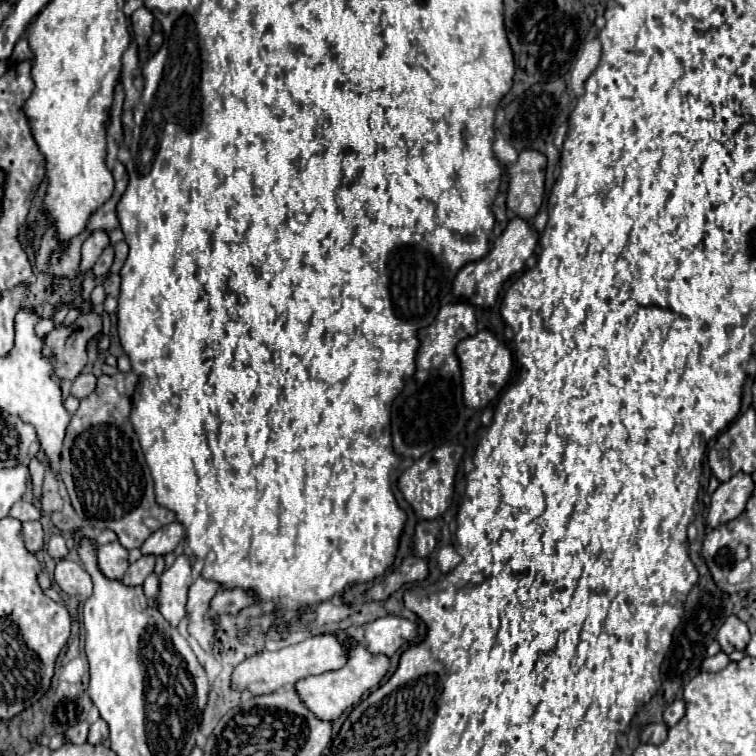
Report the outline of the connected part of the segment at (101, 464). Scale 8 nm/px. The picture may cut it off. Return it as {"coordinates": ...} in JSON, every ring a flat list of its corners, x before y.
{"coordinates":[[117,372,115,376,99,376,97,388,81,400,77,412,73,414,69,426,67,426,67,436,63,442,63,452,61,452,61,464,59,464,59,474,63,478,63,484,67,488,67,494,71,498,71,504,77,512,77,518,81,520,83,526,99,528,99,530,113,530,119,538,119,542,125,548,139,548,155,530,161,526,169,524,175,520,175,514,159,506,155,502,153,494,153,480,149,466,143,458,139,440,133,432,133,426,129,422,129,412,131,412,131,396,137,386,137,374,135,372]]}

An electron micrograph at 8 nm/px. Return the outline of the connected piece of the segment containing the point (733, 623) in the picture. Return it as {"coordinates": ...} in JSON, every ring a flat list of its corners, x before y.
{"coordinates":[[729,616,717,634,717,642,725,654,731,654,733,650,745,650,749,638,751,636,747,624,741,622,737,616]]}

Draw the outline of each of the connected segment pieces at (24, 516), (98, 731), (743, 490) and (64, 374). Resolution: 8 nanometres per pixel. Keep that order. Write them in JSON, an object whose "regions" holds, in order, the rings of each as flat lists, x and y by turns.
{"regions":[[[19,500,19,502,11,508,9,516,17,518,17,520,21,520,21,522,27,522,27,520,39,520,39,518,41,518,41,512,37,510,35,504,25,502,25,500]],[[97,720,97,722,93,722,91,724,91,728,89,728,89,744,101,744,103,740,107,740,109,738,109,726,107,726,107,722,105,720]],[[739,472,731,480,721,482,711,496,707,524,711,528,717,528,719,524,735,520,745,510,745,502,751,494,753,494,753,478,745,472]],[[91,308,77,316,69,326,57,326,47,334,45,354,55,356,55,376,75,380,87,364,87,342,93,334,101,332,103,320]]]}

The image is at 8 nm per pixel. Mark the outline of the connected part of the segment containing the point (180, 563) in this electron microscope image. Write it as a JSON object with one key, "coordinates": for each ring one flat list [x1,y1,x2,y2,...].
{"coordinates":[[187,554,177,556,173,566,167,568,159,576,159,582,161,582,161,590,159,590,161,612,163,612,163,606,167,606,165,618,177,626,179,620,183,620,183,614,179,614,179,608,175,612,175,608,171,608,171,606,185,606,185,602,187,602,187,590,193,582,191,580,191,556,187,556]]}

